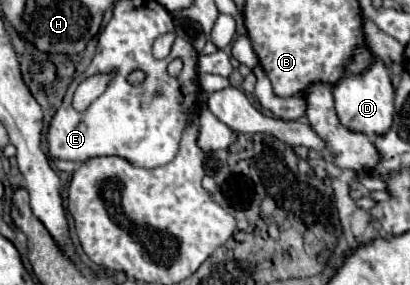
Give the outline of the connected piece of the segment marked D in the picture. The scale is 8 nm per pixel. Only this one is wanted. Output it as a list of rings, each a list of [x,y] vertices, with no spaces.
[[[373,56],[373,66],[365,74],[347,76],[333,88],[335,110],[341,124],[347,130],[361,132],[367,136],[383,136],[393,122],[393,86],[387,68],[379,58]]]

